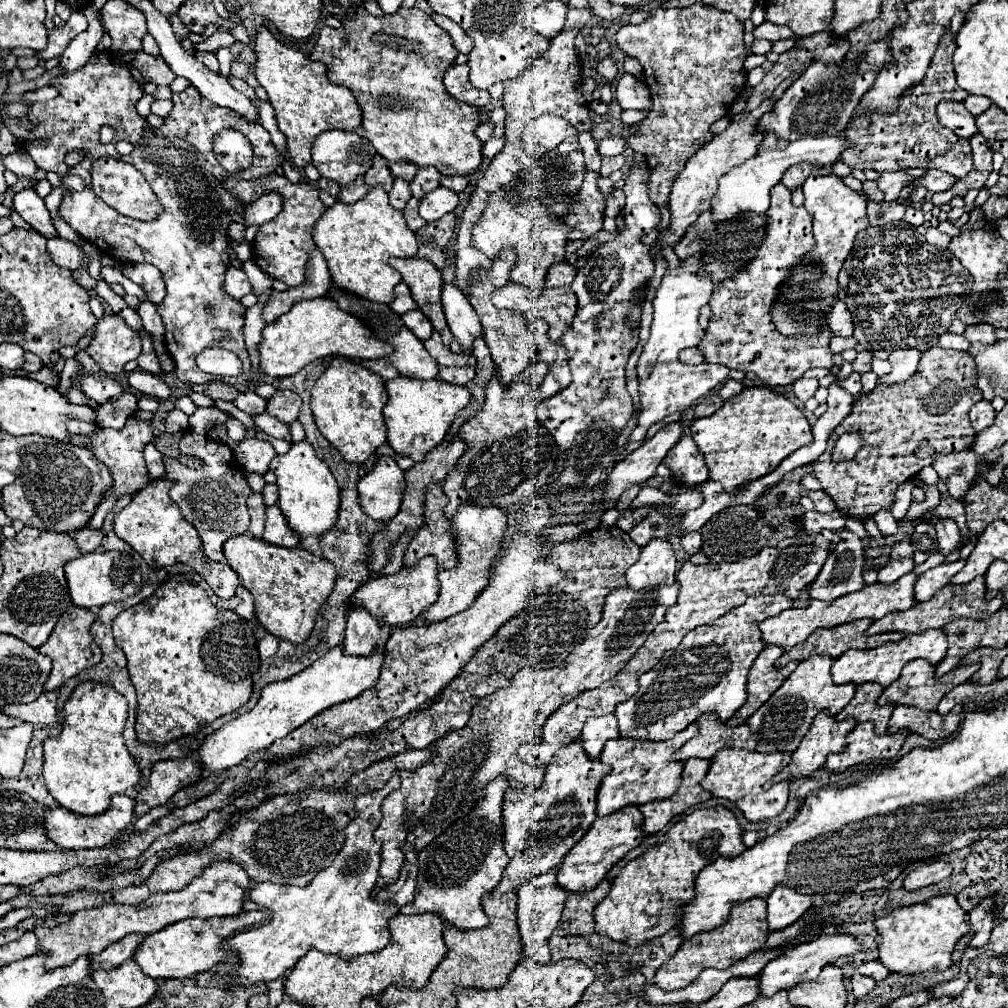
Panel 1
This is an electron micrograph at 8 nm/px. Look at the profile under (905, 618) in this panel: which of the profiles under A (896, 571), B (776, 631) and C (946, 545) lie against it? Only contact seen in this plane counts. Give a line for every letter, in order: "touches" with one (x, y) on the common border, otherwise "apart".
A: apart
B: touches (894, 611)
C: apart

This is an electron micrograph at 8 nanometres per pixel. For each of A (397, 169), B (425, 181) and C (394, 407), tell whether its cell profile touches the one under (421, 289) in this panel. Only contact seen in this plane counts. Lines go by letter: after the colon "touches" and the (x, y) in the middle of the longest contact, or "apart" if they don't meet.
A: apart
B: apart
C: apart

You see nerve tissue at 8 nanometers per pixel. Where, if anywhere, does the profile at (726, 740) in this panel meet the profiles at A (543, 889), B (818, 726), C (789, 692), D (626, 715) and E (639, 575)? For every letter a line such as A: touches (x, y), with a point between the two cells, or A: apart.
A: apart
B: apart
C: touches (752, 735)
D: touches (715, 716)
E: apart

